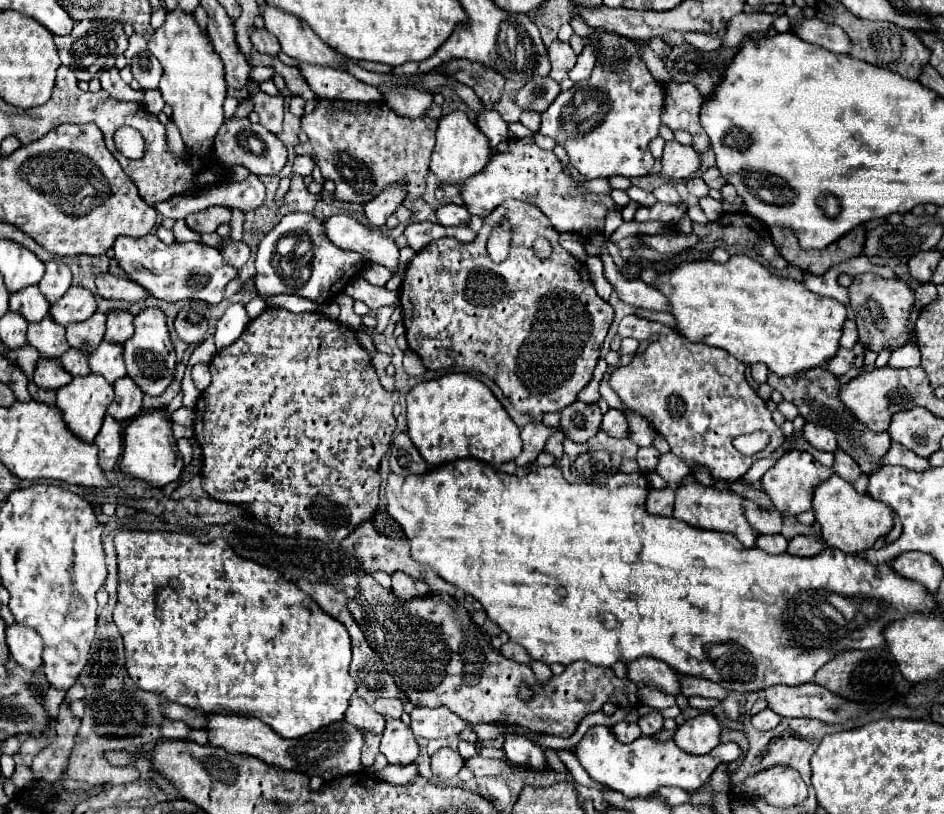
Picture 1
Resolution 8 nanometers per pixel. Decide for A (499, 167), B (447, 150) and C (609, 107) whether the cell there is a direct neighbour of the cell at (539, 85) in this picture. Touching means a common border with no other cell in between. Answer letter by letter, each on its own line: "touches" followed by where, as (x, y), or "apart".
A: apart
B: apart
C: touches (552, 101)

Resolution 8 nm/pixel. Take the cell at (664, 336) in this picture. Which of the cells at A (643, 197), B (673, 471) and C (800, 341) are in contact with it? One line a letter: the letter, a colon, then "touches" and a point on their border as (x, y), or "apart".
A: apart
B: touches (681, 459)
C: touches (711, 346)

